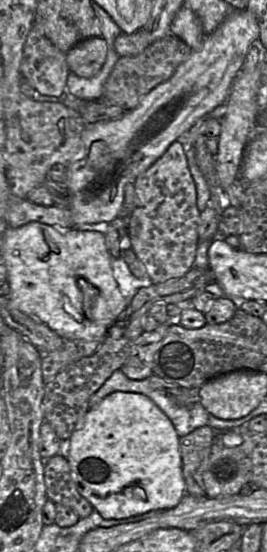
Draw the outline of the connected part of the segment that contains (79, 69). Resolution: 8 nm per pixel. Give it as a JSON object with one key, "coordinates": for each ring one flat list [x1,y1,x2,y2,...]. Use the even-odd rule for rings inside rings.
{"coordinates":[[101,36,80,41,66,53,69,71,82,78,97,75,106,61,107,50]]}

